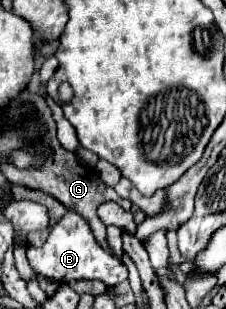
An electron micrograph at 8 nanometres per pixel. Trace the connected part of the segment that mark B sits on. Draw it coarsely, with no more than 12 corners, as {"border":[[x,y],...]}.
{"border":[[73,210],[41,248],[27,246],[37,274],[59,284],[117,286],[127,268],[97,244]]}

